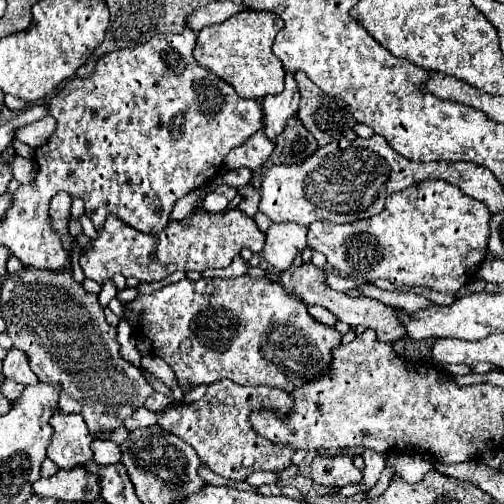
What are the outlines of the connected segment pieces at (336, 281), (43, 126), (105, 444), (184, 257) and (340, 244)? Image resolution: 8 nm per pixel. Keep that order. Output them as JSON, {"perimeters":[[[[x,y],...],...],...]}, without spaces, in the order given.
{"perimeters":[[[[324,272],[324,278],[326,278],[326,286],[332,288],[332,290],[338,290],[338,292],[346,292],[350,288],[356,288],[356,282],[354,280],[348,280],[348,278],[340,278],[340,276],[334,276],[332,272]]],[[[46,116],[34,124],[20,127],[16,131],[16,138],[32,148],[40,148],[52,136],[52,130],[56,128],[54,124],[56,120],[52,116]]],[[[96,440],[92,442],[92,454],[94,454],[94,462],[96,464],[114,464],[120,460],[120,448],[118,444],[110,442],[110,440]]],[[[230,210],[224,214],[198,212],[192,218],[184,218],[180,222],[170,222],[160,234],[148,236],[124,226],[118,218],[108,218],[104,230],[98,230],[98,238],[92,240],[92,246],[80,258],[80,266],[86,278],[104,284],[114,274],[122,274],[126,278],[134,276],[140,282],[158,282],[170,276],[176,270],[196,270],[204,272],[208,268],[226,268],[242,248],[252,252],[262,252],[266,242],[266,234],[256,226],[254,218],[246,216],[242,210]]],[[[424,180],[408,190],[390,194],[386,198],[386,208],[368,220],[356,220],[350,224],[332,224],[320,220],[310,224],[308,244],[312,250],[326,254],[328,264],[334,270],[344,272],[350,278],[354,276],[354,280],[374,282],[378,278],[386,278],[394,284],[428,286],[444,294],[456,294],[466,282],[476,278],[476,272],[486,258],[490,216],[490,210],[482,202],[470,200],[456,186],[444,180]]]]}

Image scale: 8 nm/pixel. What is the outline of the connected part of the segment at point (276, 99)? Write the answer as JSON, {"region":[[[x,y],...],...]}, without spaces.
{"region":[[[286,70],[286,88],[276,96],[266,96],[262,102],[264,110],[264,122],[266,122],[266,134],[268,138],[276,138],[290,116],[296,116],[300,102],[300,92],[294,80],[294,72]]]}

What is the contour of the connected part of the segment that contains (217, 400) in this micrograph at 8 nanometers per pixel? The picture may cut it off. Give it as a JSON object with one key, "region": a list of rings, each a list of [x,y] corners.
{"region":[[[216,382],[206,394],[192,404],[178,404],[162,414],[158,414],[158,426],[176,434],[188,442],[200,459],[200,464],[233,481],[244,481],[250,472],[268,470],[280,472],[290,466],[296,448],[270,442],[250,428],[250,412],[272,410],[278,418],[284,418],[294,408],[294,398],[278,388],[252,388],[234,386],[234,382]]]}

